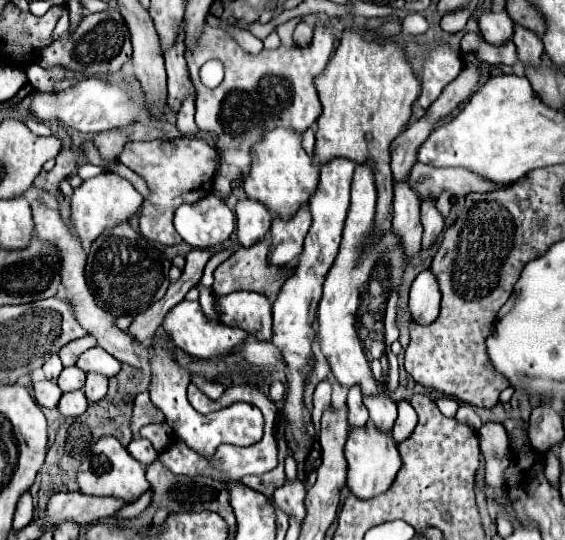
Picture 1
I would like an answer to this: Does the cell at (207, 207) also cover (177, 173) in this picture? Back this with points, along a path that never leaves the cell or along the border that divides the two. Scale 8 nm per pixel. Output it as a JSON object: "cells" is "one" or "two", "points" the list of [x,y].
{"cells":"two","points":[[184,242],[174,226],[175,211],[181,205],[196,203],[213,192]]}

